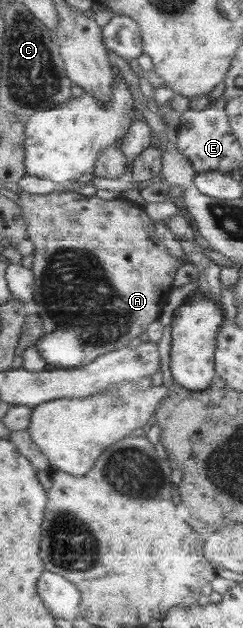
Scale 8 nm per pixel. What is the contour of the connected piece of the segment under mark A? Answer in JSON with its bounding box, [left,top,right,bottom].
[18,190,185,369]

